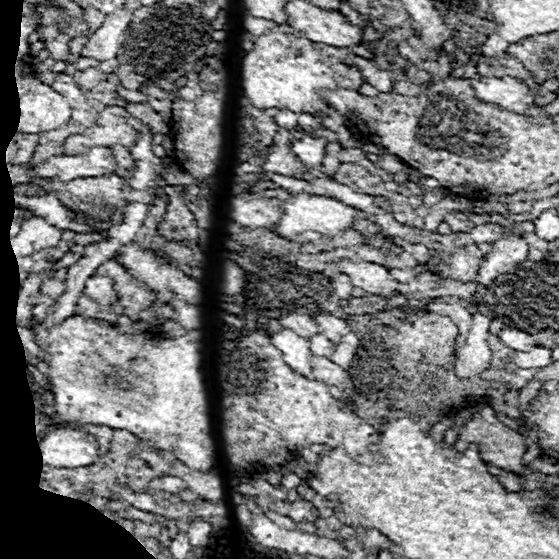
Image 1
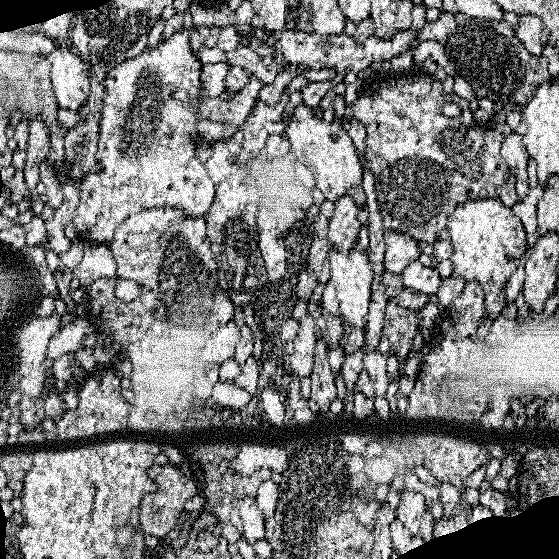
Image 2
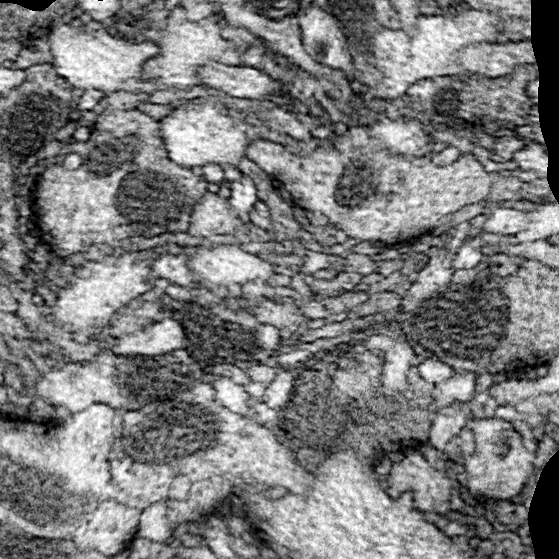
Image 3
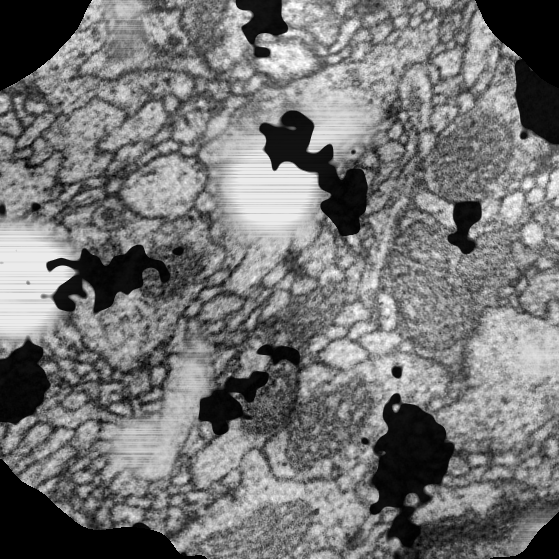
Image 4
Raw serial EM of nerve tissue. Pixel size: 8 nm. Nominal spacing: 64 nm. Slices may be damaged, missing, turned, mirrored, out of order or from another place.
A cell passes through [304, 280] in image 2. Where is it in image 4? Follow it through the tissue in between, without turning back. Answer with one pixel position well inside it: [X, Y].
[277, 301]

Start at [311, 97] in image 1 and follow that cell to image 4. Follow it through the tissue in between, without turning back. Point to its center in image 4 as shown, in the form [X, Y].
[166, 187]

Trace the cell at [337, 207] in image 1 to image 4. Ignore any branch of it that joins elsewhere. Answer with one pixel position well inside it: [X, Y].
[263, 256]

